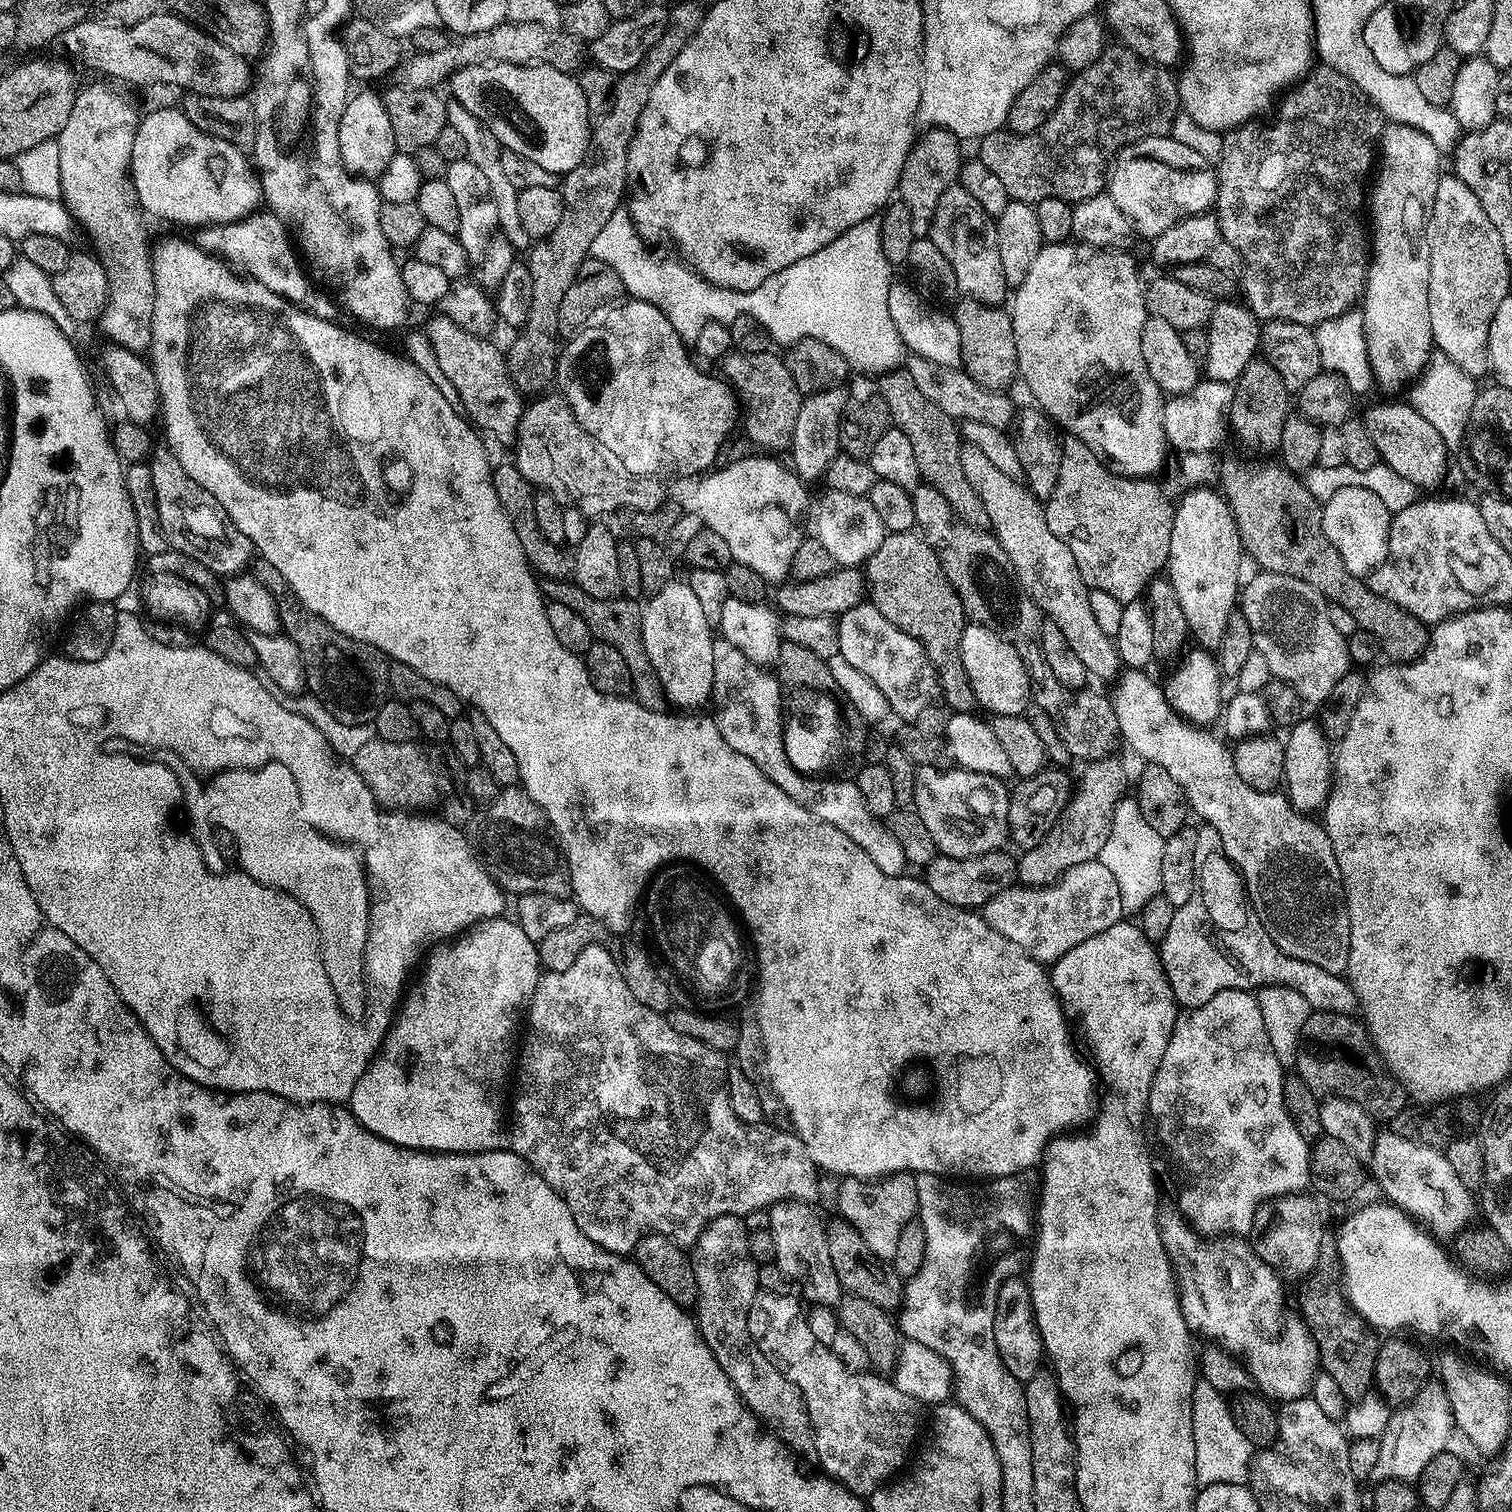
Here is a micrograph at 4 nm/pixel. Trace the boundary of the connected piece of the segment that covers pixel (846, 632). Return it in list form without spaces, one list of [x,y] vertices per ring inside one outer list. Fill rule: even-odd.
[[[862,602],[842,613],[838,617],[836,629],[840,647],[839,656],[846,658],[846,662],[850,662],[850,666],[855,666],[860,673],[866,674],[866,678],[870,678],[870,682],[874,682],[874,686],[878,686],[878,690],[882,690],[891,715],[893,717],[901,716],[899,719],[904,722],[919,721],[919,716],[931,706],[932,699],[937,699],[938,696],[936,671],[920,642],[910,638],[910,634],[898,630],[898,626],[894,626],[894,622],[882,618],[882,614],[878,614],[878,610],[870,602]]]

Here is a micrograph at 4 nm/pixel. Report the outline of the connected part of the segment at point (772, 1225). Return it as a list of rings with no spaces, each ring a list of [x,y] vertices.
[[[784,1200],[767,1209],[766,1227],[774,1234],[774,1263],[782,1274],[804,1291],[803,1299],[812,1306],[836,1306],[840,1303],[842,1289],[838,1274],[834,1274],[834,1262],[830,1262],[830,1246],[825,1221],[820,1221],[811,1203],[802,1200]]]

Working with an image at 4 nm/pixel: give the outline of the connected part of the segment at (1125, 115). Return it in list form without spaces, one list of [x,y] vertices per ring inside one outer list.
[[[1109,46],[1104,49],[1104,52],[1098,58],[1098,62],[1090,62],[1090,66],[1086,66],[1086,70],[1075,73],[1069,79],[1066,90],[1062,94],[1062,98],[1058,102],[1054,114],[1050,114],[1050,118],[1046,118],[1046,122],[1037,132],[1031,132],[1025,136],[1017,136],[1015,134],[993,134],[991,136],[985,136],[978,144],[978,147],[980,147],[978,158],[1002,181],[1002,186],[1006,186],[1008,197],[1014,200],[1020,200],[1023,204],[1034,206],[1038,202],[1042,202],[1042,198],[1062,198],[1069,202],[1079,202],[1091,196],[1096,196],[1100,192],[1105,191],[1106,173],[1110,168],[1110,161],[1121,148],[1124,148],[1127,144],[1133,144],[1151,136],[1162,136],[1171,133],[1172,121],[1178,115],[1178,105],[1180,102],[1180,95],[1176,89],[1177,83],[1177,77],[1169,69],[1160,68],[1157,64],[1148,64],[1141,56],[1134,54],[1130,49],[1123,46]]]

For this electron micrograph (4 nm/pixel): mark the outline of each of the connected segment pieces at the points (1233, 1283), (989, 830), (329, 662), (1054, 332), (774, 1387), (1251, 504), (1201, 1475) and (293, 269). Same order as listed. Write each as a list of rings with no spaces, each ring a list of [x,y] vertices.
[[[1175,1218],[1163,1225],[1161,1232],[1163,1234],[1163,1242],[1168,1251],[1168,1256],[1172,1260],[1172,1266],[1176,1270],[1176,1282],[1180,1289],[1180,1309],[1188,1323],[1188,1330],[1193,1334],[1201,1332],[1204,1336],[1209,1336],[1209,1341],[1222,1342],[1223,1347],[1227,1348],[1233,1356],[1239,1358],[1244,1367],[1248,1369],[1248,1373],[1252,1375],[1255,1385],[1263,1393],[1269,1397],[1277,1396],[1277,1401],[1283,1402],[1286,1400],[1296,1400],[1300,1396],[1309,1395],[1312,1387],[1312,1380],[1316,1377],[1316,1373],[1320,1368],[1320,1359],[1318,1358],[1318,1346],[1314,1342],[1314,1338],[1310,1334],[1310,1330],[1304,1325],[1304,1318],[1300,1315],[1299,1311],[1284,1308],[1284,1288],[1282,1285],[1281,1277],[1277,1276],[1276,1272],[1270,1267],[1266,1266],[1266,1262],[1262,1262],[1256,1256],[1255,1247],[1244,1245],[1244,1242],[1228,1242],[1225,1248],[1200,1248],[1202,1243],[1201,1237],[1183,1219]]]
[[[919,766],[916,769],[916,799],[914,811],[920,815],[930,838],[934,838],[939,855],[965,860],[975,856],[995,853],[1009,843],[1008,834],[1008,794],[1009,785],[999,776],[968,772],[965,768],[952,766],[949,772],[943,767]]]
[[[257,555],[250,565],[250,572],[258,582],[262,582],[262,586],[266,586],[266,590],[270,590],[276,603],[276,613],[280,615],[280,628],[283,635],[289,636],[294,642],[294,646],[298,646],[307,691],[316,699],[321,700],[326,706],[326,710],[330,710],[330,714],[334,714],[334,718],[338,718],[338,722],[373,723],[378,710],[390,696],[389,657],[366,642],[355,640],[334,630],[334,626],[330,626],[322,618],[318,618],[318,614],[309,610],[288,589],[286,578],[282,578],[282,574],[278,574],[278,569],[270,562],[266,562],[266,558]]]
[[[1079,242],[1044,244],[1030,265],[1030,274],[1011,297],[1010,315],[1018,350],[1018,376],[1024,379],[1040,411],[1061,429],[1068,428],[1064,430],[1086,442],[1110,471],[1120,476],[1152,478],[1170,456],[1164,429],[1166,400],[1142,358],[1142,326],[1146,326],[1149,317],[1144,301],[1146,284],[1140,281],[1136,260],[1130,253],[1091,248]]]
[[[739,1216],[716,1218],[704,1227],[698,1242],[691,1249],[692,1269],[694,1270],[694,1278],[698,1282],[698,1299],[694,1305],[694,1319],[700,1329],[700,1337],[706,1342],[706,1346],[710,1346],[718,1366],[722,1366],[726,1378],[730,1378],[733,1390],[740,1396],[740,1401],[756,1415],[761,1425],[771,1432],[785,1448],[796,1454],[799,1452],[812,1454],[816,1450],[814,1430],[810,1422],[810,1414],[806,1410],[806,1402],[802,1398],[798,1386],[794,1386],[794,1382],[787,1380],[764,1357],[762,1350],[753,1348],[752,1340],[748,1337],[748,1315],[758,1291],[758,1266],[750,1258],[750,1246],[748,1245],[750,1228],[749,1225],[744,1224],[747,1223]]]
[[[1228,456],[1218,464],[1218,488],[1225,502],[1230,506],[1234,522],[1238,526],[1240,547],[1245,553],[1252,555],[1257,569],[1274,574],[1290,574],[1290,578],[1298,578],[1306,582],[1306,586],[1314,586],[1318,594],[1322,594],[1329,604],[1342,606],[1354,618],[1357,629],[1368,632],[1376,640],[1376,647],[1381,653],[1388,655],[1392,662],[1407,662],[1416,659],[1428,647],[1429,629],[1414,616],[1402,610],[1394,602],[1382,598],[1369,590],[1361,577],[1350,574],[1342,558],[1334,546],[1330,546],[1330,538],[1326,538],[1326,530],[1322,530],[1321,501],[1310,494],[1299,475],[1293,474],[1279,462],[1259,464],[1256,460],[1243,460],[1240,456]]]
[[[1197,1379],[1192,1395],[1192,1425],[1194,1426],[1194,1470],[1197,1485],[1249,1483],[1252,1474],[1254,1449],[1238,1430],[1234,1414],[1225,1393],[1214,1390],[1210,1382]]]
[[[257,210],[250,216],[233,221],[232,224],[201,227],[199,247],[208,254],[215,254],[233,269],[257,280],[262,286],[266,286],[266,290],[274,290],[274,294],[297,306],[304,306],[312,292],[308,285],[309,273],[294,247],[293,237],[284,221],[280,220],[274,211],[264,211]]]

